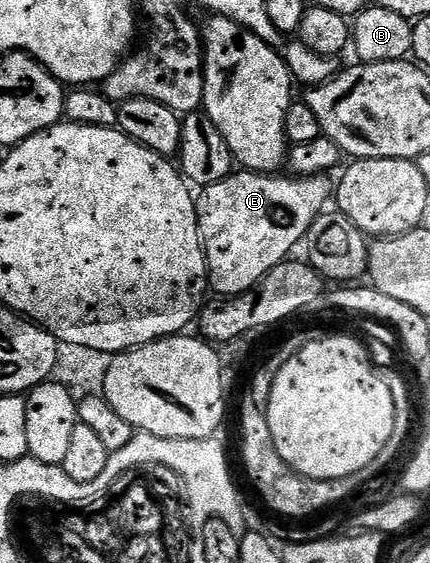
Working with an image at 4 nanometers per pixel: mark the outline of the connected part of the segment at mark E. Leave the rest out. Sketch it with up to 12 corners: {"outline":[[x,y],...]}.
{"outline":[[236,170],[198,192],[216,296],[302,244],[327,175]]}

